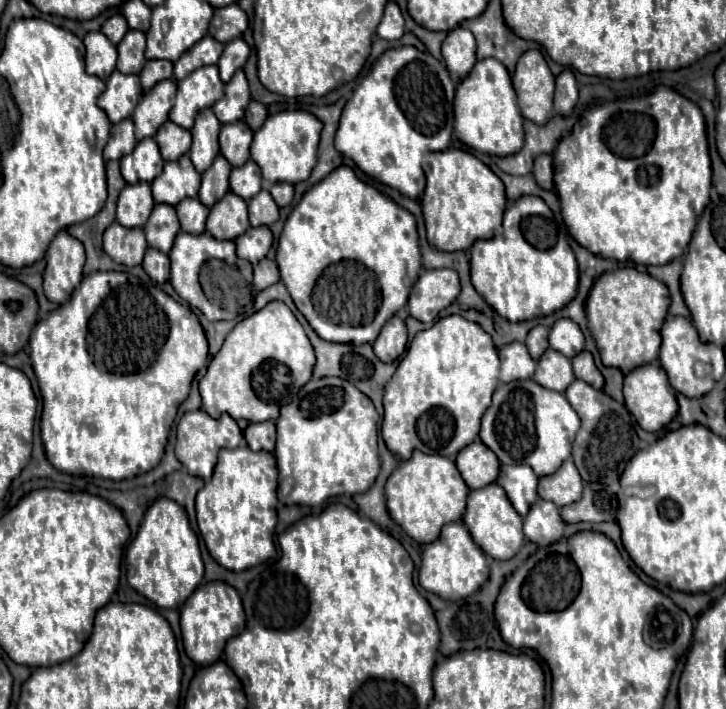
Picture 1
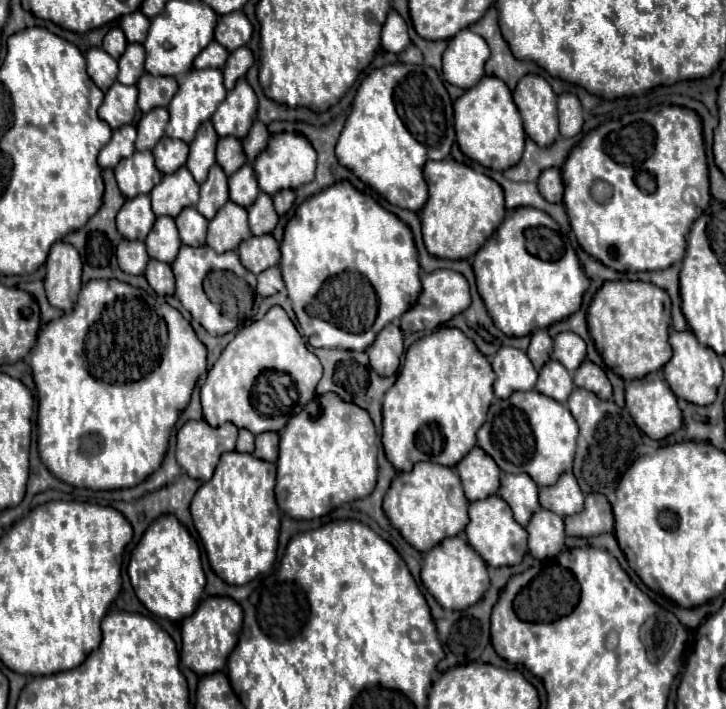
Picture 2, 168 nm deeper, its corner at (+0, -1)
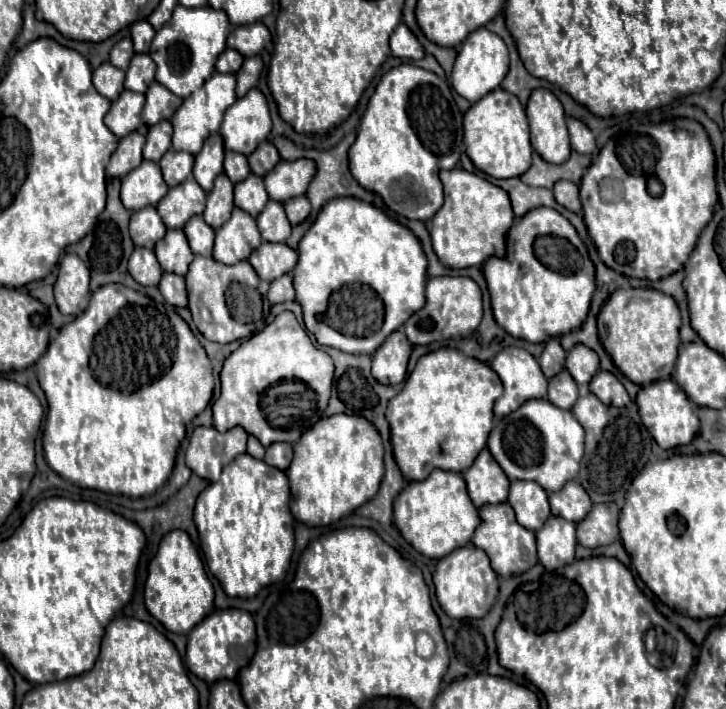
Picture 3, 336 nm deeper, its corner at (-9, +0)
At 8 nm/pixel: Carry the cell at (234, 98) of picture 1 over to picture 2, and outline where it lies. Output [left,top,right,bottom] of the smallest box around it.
[212,78,258,138]

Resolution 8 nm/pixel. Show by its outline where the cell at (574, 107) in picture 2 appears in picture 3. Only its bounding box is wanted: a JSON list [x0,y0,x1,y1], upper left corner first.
[567,119,595,153]

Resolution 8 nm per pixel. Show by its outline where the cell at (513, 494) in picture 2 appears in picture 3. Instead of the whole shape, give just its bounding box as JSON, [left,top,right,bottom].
[509,483,551,531]

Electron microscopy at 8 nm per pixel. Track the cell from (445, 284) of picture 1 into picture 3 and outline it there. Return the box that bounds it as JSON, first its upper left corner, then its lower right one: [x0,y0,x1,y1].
[403,277,483,345]

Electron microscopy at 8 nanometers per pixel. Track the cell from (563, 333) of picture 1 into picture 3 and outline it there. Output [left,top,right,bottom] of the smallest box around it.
[565,347,599,385]

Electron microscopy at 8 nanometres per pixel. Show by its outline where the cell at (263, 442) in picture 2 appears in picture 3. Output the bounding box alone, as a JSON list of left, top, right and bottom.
[265,443,293,471]

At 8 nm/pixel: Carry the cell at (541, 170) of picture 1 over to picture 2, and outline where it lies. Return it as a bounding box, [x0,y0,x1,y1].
[538,168,564,204]

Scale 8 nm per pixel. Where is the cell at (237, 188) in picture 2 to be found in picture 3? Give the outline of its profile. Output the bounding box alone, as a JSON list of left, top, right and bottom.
[235,173,269,217]

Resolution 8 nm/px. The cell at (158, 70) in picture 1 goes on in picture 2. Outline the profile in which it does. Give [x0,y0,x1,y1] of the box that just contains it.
[136,72,178,112]

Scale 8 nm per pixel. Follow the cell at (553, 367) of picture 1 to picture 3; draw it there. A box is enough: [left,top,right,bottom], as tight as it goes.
[549,369,577,409]

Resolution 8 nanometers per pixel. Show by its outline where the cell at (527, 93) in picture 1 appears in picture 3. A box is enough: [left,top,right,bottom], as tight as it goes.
[527,89,571,165]

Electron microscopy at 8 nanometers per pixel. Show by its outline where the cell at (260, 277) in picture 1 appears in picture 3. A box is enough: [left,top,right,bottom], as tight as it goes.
[267,275,295,305]

